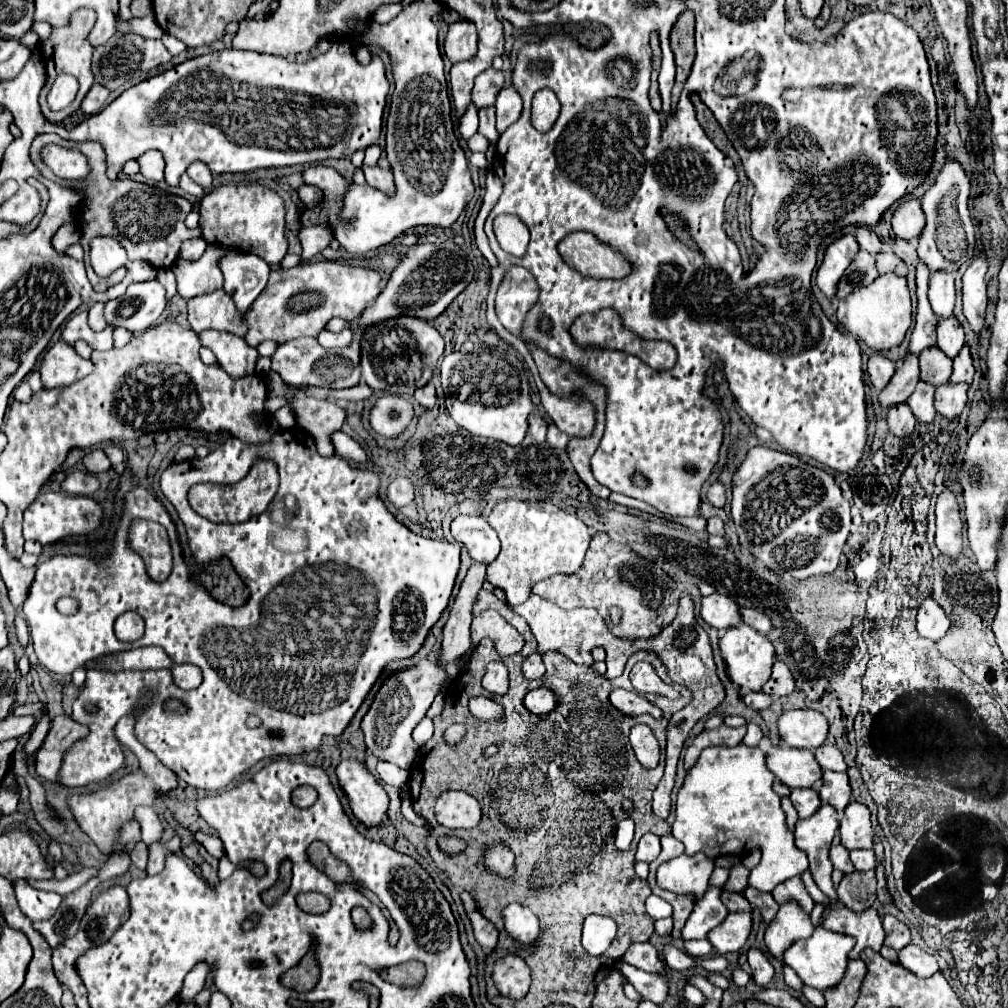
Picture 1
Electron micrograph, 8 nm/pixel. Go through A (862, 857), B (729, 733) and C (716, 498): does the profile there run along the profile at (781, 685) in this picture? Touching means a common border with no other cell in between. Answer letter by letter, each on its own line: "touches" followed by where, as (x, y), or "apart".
A: apart
B: apart
C: apart

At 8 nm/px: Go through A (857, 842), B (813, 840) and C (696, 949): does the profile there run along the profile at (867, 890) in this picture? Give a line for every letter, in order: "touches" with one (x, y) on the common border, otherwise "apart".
A: apart
B: touches (837, 895)
C: apart

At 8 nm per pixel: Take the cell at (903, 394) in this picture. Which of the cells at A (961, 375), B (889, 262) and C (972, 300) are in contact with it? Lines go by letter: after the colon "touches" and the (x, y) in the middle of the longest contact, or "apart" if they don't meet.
A: apart
B: apart
C: apart

